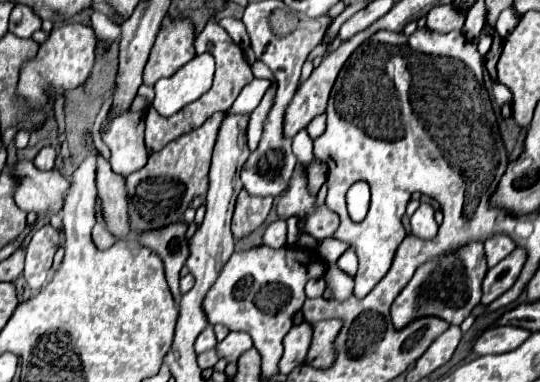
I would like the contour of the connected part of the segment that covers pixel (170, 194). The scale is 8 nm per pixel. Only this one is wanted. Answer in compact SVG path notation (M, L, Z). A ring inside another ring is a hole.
M223 112L214 113L203 126L181 134L163 150L153 152L141 170L127 176L131 228L161 228L161 224L183 220L183 212L191 200L207 192L209 166L224 116Z

